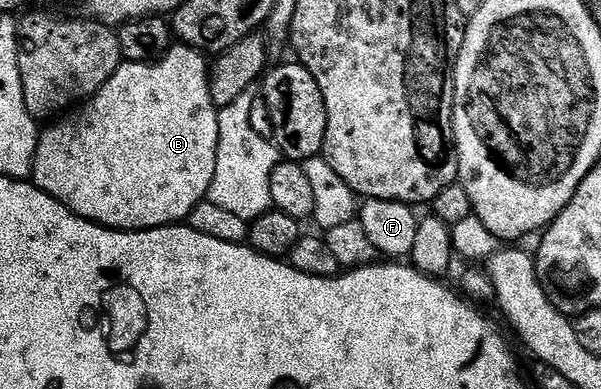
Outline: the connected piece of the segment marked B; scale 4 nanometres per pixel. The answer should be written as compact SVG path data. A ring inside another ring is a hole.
M173 44L165 57L154 62L122 61L115 76L111 76L111 80L107 80L107 84L103 84L103 88L99 88L97 94L94 94L80 109L73 112L78 112L78 114L70 113L52 124L46 125L49 126L46 130L44 127L40 131L31 179L33 185L38 186L40 190L45 190L71 212L92 222L98 222L100 226L105 226L109 230L150 230L160 226L184 223L193 209L208 199L211 180L215 176L217 149L219 148L219 120L217 119L219 107L211 100L209 67L210 63L202 51L196 50L194 46L184 44Z

